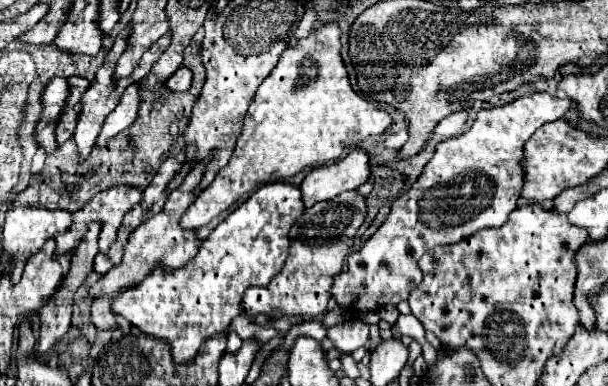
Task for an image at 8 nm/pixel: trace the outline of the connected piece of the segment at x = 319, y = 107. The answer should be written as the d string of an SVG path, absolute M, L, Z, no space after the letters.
M326 24L282 52L278 66L258 86L250 102L230 162L182 214L180 226L186 230L206 226L258 186L288 180L304 168L334 164L342 154L346 156L350 146L360 146L368 136L382 134L390 124L388 112L378 110L350 88L340 58L340 28Z

